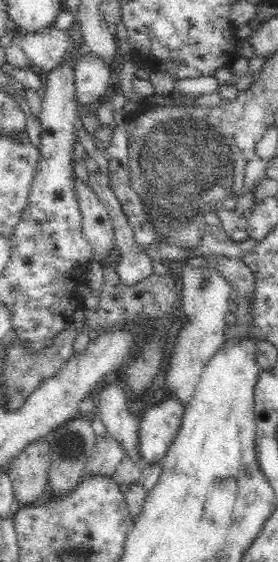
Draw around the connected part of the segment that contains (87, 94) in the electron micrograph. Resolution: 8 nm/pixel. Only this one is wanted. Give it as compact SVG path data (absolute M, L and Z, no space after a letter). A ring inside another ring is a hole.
M87 51L73 70L76 102L91 105L104 98L104 94L111 93L111 75L114 72L115 69L109 68Z

